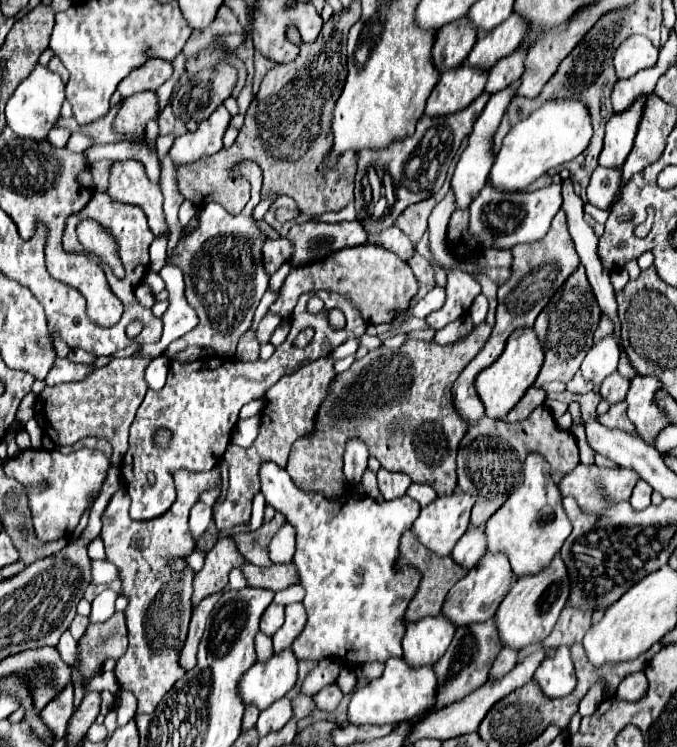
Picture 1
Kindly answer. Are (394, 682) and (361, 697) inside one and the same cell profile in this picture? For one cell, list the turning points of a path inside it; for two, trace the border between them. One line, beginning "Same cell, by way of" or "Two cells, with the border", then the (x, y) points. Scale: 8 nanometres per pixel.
Same cell, by way of (377, 692)

